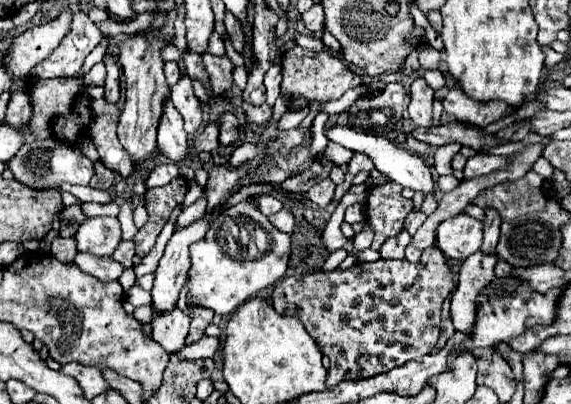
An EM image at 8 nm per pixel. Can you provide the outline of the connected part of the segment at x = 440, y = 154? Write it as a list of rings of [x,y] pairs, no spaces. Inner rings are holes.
[[[448,144],[448,146],[442,146],[436,150],[434,154],[434,168],[438,174],[452,174],[452,166],[450,166],[450,160],[454,154],[458,154],[462,148],[462,144]]]

